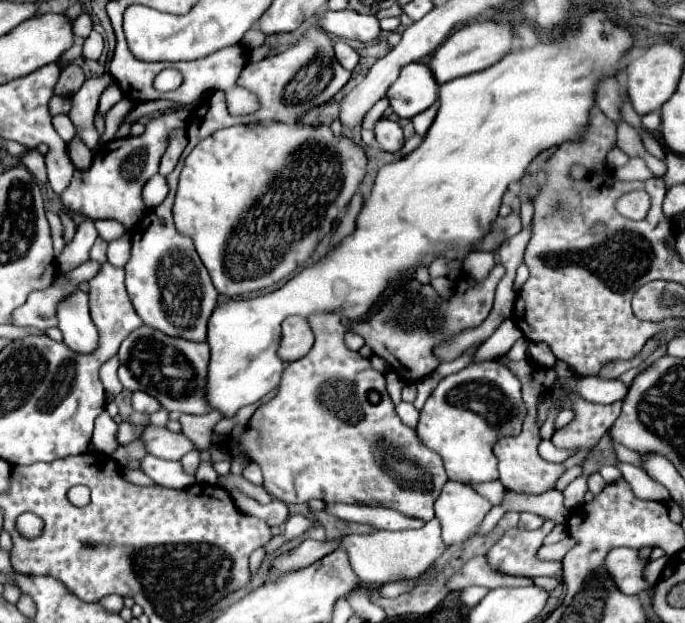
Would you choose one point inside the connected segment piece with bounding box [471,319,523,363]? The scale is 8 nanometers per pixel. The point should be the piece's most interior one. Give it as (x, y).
(502, 340)

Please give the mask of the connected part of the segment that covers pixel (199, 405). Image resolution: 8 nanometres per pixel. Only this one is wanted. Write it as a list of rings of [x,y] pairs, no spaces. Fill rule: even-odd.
[[[147,325],[135,329],[117,353],[119,381],[127,391],[143,391],[155,397],[163,409],[189,415],[205,415],[213,411],[207,401],[207,371],[209,371],[209,345],[193,343],[177,337],[165,337]]]

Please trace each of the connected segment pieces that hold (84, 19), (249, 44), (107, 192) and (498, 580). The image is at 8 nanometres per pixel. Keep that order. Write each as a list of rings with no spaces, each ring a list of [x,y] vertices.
[[[81,13],[81,15],[77,15],[77,17],[71,21],[71,31],[73,31],[73,35],[77,35],[77,37],[89,37],[91,29],[93,29],[93,25],[91,25],[91,17],[89,17],[87,13]]]
[[[250,29],[246,32],[241,40],[241,44],[248,50],[252,50],[264,44],[266,36],[257,31],[256,29]]]
[[[167,109],[159,117],[149,119],[145,133],[139,137],[113,139],[105,143],[95,155],[87,171],[77,171],[65,193],[61,193],[61,203],[65,209],[77,211],[89,219],[117,219],[129,229],[145,215],[147,207],[141,199],[141,189],[145,181],[157,173],[159,159],[169,145],[169,135],[173,129],[185,129],[189,111]]]
[[[481,555],[481,557],[475,557],[473,561],[467,561],[467,565],[463,565],[463,569],[457,571],[449,579],[451,591],[463,589],[467,585],[481,585],[487,589],[497,589],[497,587],[527,587],[527,585],[533,585],[533,581],[527,577],[511,577],[511,575],[493,573],[485,557]]]

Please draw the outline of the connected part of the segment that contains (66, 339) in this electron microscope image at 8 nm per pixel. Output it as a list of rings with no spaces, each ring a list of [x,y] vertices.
[[[81,289],[69,293],[57,305],[57,321],[63,343],[77,353],[91,353],[97,347],[97,329],[89,315],[87,293]]]

